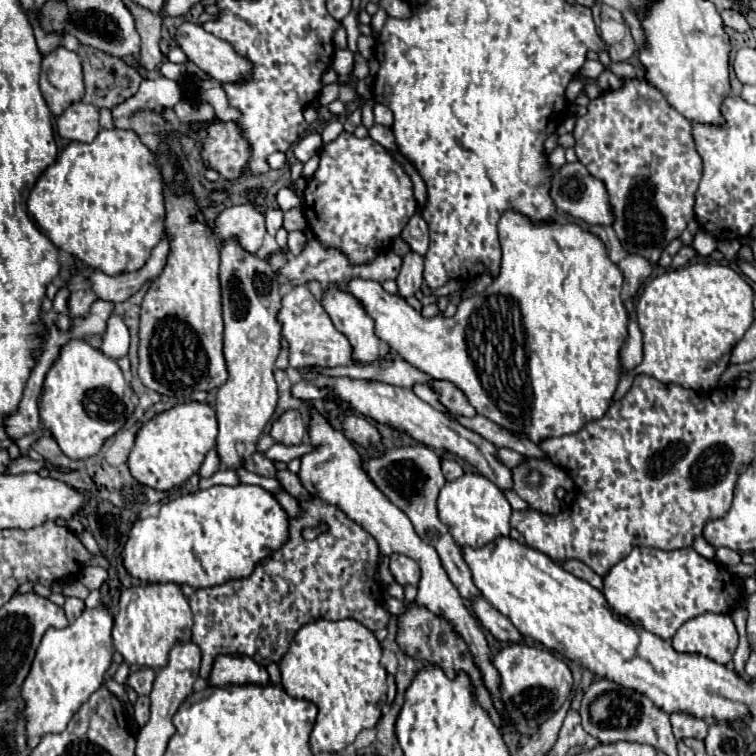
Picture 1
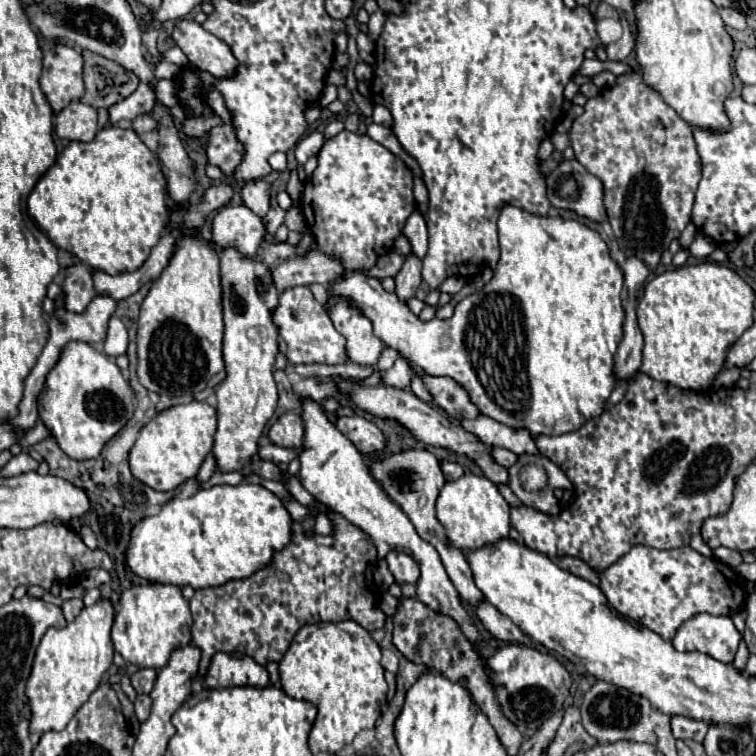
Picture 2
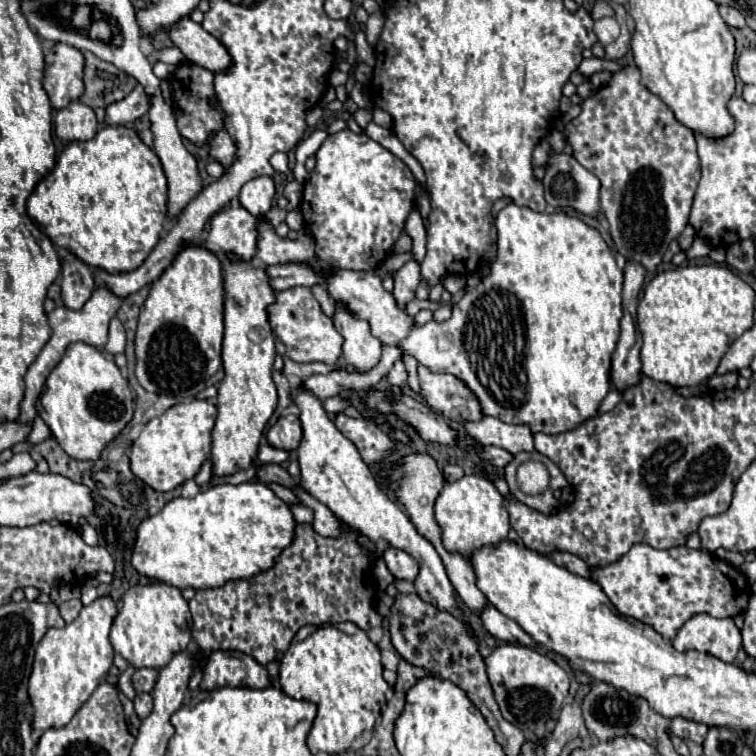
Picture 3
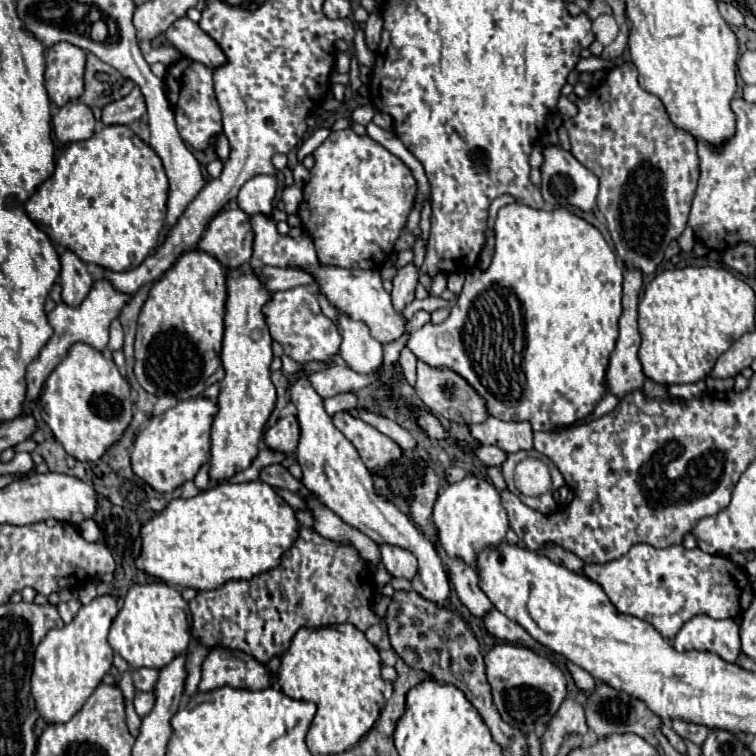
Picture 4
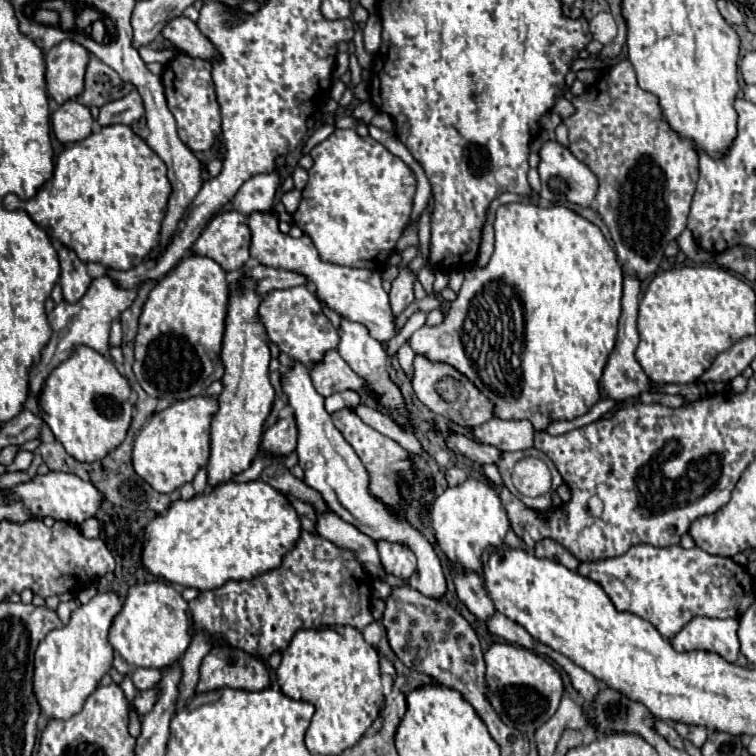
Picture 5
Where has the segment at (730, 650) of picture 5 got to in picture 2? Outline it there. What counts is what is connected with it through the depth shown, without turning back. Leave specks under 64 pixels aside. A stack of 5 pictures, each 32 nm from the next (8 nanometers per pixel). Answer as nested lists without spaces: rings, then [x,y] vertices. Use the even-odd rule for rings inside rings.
[[[696,614],[680,626],[672,644],[678,652],[698,650],[720,662],[732,662],[740,640],[742,636],[730,616]]]

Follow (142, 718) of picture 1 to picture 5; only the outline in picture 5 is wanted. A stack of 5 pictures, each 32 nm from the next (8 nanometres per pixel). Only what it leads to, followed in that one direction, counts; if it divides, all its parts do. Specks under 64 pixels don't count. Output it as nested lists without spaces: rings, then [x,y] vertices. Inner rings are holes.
[[[156,688],[142,690],[142,692],[138,692],[138,694],[136,694],[136,698],[134,698],[134,706],[136,706],[138,714],[142,714],[142,716],[144,716],[144,714],[148,714],[148,712],[152,710],[154,702],[156,702]]]

